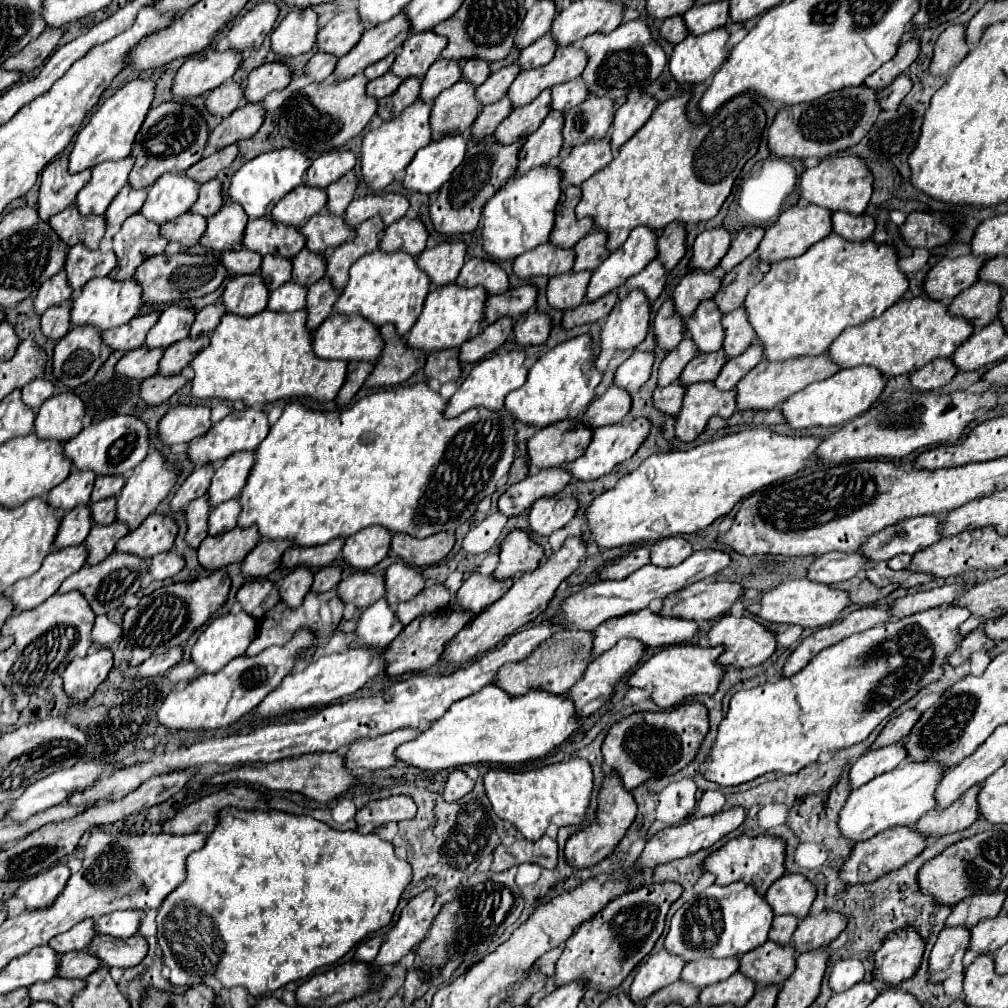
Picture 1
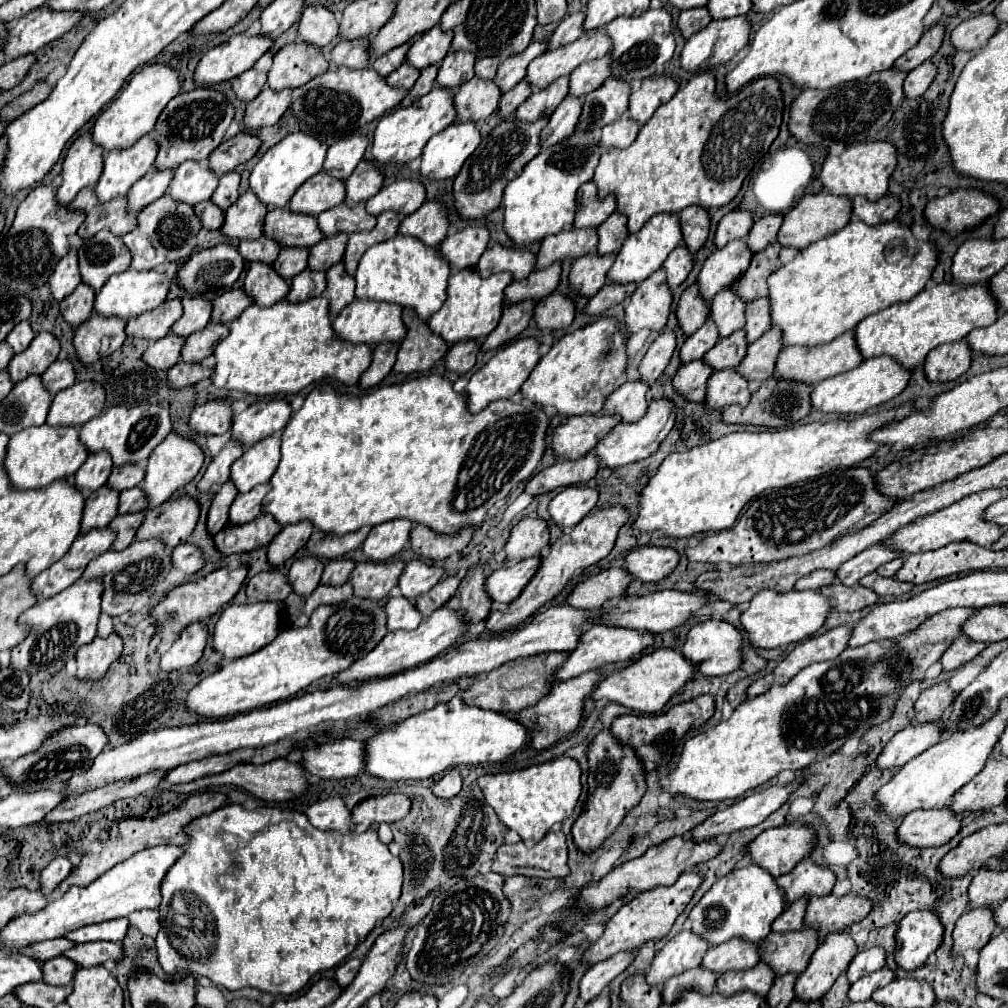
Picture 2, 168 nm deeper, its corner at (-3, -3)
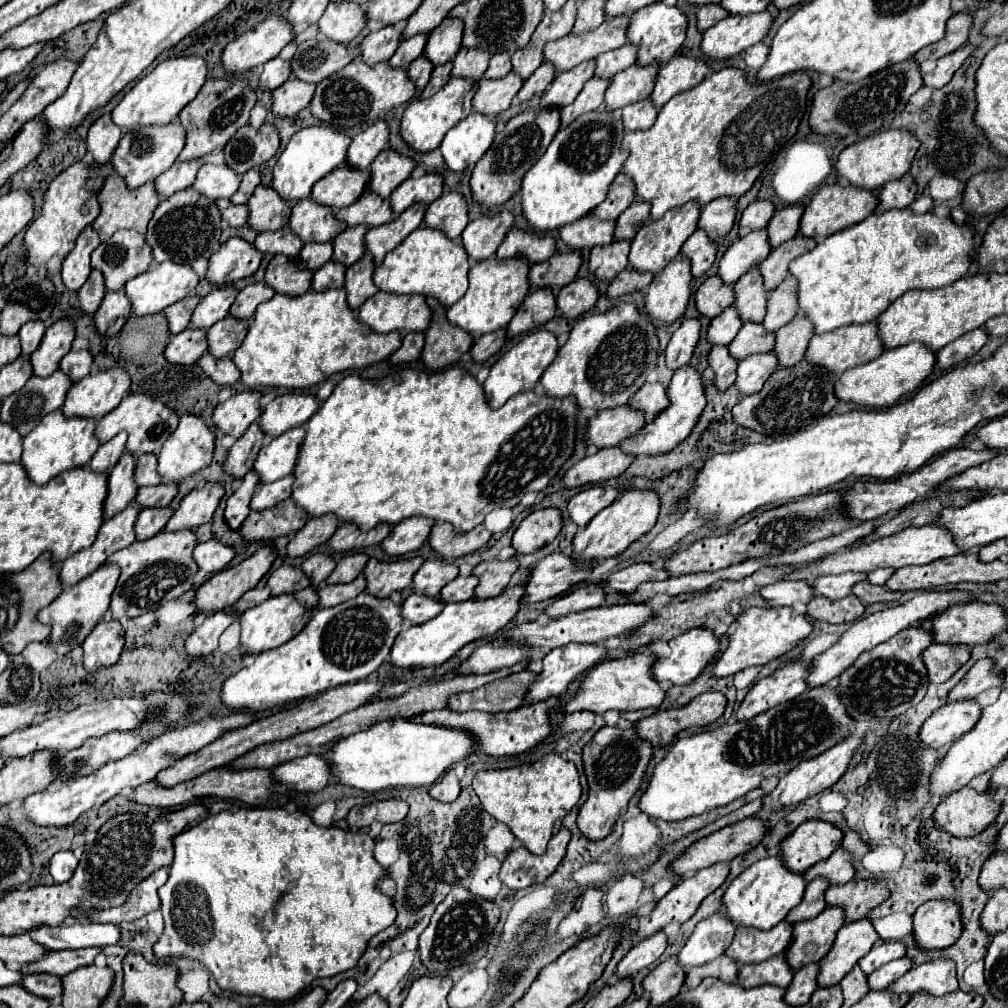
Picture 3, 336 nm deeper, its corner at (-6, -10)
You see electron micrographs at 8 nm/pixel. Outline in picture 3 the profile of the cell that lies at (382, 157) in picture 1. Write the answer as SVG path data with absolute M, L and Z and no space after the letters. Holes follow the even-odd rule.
M450 78L448 84L444 84L434 96L426 100L410 100L404 116L402 116L402 138L418 152L430 152L436 150L444 138L444 134L454 126L454 122L460 122L472 112L472 98L478 90L478 80L474 78Z

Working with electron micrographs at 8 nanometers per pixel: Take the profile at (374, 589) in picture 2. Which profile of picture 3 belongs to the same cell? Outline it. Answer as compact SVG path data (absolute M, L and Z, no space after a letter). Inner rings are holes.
M370 558L364 568L368 580L368 592L378 598L388 598L394 590L404 590L412 584L412 576L422 566L424 558L404 558L404 560L376 560Z

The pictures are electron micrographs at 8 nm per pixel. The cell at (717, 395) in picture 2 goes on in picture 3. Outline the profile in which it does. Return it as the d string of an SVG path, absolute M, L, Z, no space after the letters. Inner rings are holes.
M764 352L764 354L754 354L738 364L738 378L736 386L740 388L742 394L754 394L758 392L766 378L770 376L770 370L778 368L778 358L774 352Z

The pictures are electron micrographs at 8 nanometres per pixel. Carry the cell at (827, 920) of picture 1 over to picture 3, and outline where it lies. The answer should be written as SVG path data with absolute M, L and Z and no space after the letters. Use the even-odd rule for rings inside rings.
M850 880L846 884L832 884L826 890L828 906L842 906L848 920L866 918L868 912L884 902L890 890L882 882L874 880Z

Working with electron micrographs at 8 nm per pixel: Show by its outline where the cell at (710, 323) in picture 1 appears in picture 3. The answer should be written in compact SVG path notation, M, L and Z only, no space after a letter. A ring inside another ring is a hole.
M754 266L750 272L746 272L736 284L736 300L734 306L740 312L740 318L744 318L744 322L752 320L752 322L762 322L762 318L766 316L766 288L764 288L764 278L758 270L758 266Z

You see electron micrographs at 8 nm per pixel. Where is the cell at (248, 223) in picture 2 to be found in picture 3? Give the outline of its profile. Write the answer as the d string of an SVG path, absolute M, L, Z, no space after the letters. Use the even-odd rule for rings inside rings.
M258 186L248 200L248 224L258 232L280 230L288 224L290 206L292 202L278 198L276 190L272 190L270 186Z

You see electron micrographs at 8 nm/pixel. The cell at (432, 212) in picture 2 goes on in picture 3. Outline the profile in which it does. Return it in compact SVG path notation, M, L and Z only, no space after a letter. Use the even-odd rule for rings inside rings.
M448 192L442 194L438 200L434 200L424 216L424 224L444 230L450 234L452 240L456 240L466 224L468 224L468 202L460 192Z

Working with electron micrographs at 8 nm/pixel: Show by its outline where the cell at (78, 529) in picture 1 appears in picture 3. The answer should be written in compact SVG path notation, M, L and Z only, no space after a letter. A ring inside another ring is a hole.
M122 454L122 458L116 462L114 470L108 478L108 498L104 506L104 518L114 516L116 512L122 512L138 494L138 484L134 482L134 466L136 458L134 454Z

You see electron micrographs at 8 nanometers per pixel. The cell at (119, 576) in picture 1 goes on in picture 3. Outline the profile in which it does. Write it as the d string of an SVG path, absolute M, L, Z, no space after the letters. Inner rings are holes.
M176 530L176 532L160 532L142 542L134 542L124 550L112 554L106 562L114 562L122 568L118 586L112 594L112 618L126 622L148 610L158 608L166 600L174 600L188 592L194 584L194 576L198 572L198 564L192 558L194 546L198 544L194 530Z

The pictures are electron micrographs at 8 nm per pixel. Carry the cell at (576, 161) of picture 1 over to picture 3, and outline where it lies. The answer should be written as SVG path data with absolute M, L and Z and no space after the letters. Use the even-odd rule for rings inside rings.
M650 98L638 100L630 106L624 106L622 110L622 120L626 130L646 130L656 122L656 116L658 116L658 110L656 106L652 106Z

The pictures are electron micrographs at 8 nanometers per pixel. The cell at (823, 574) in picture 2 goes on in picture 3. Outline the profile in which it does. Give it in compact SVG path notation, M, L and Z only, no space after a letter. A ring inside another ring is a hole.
M780 580L760 590L760 596L770 606L792 606L794 602L810 602L812 586L804 580Z

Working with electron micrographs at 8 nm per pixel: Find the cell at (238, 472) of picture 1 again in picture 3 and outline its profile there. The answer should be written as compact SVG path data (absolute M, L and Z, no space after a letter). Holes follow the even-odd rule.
M296 426L288 432L284 432L282 436L268 440L262 446L262 450L256 458L256 464L254 464L254 470L258 470L262 484L280 480L294 470L304 432L306 432L304 426Z

